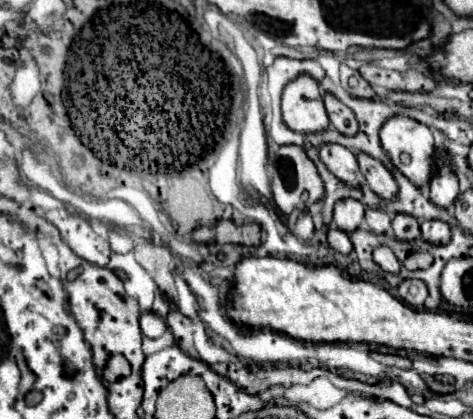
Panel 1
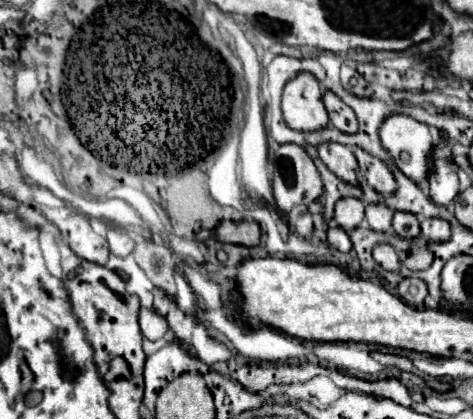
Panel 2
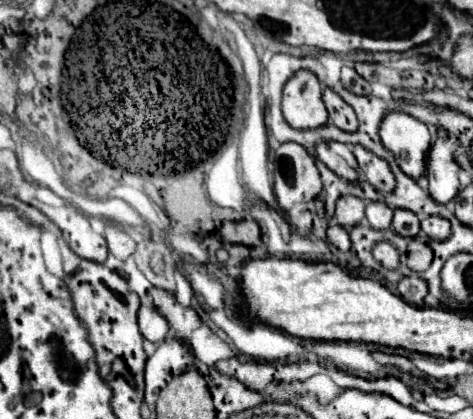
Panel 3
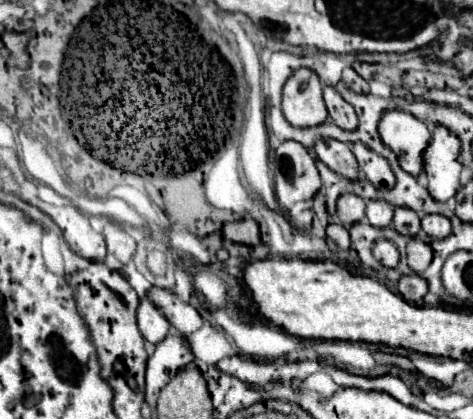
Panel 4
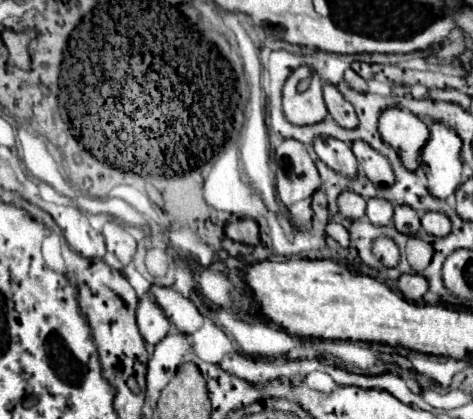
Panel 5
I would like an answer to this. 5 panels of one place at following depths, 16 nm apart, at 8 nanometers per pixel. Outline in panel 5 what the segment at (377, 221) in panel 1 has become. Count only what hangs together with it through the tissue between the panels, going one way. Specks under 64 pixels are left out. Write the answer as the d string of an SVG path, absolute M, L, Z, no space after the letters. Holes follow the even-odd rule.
M370 198L366 206L366 218L376 226L388 226L392 220L392 204L384 198Z

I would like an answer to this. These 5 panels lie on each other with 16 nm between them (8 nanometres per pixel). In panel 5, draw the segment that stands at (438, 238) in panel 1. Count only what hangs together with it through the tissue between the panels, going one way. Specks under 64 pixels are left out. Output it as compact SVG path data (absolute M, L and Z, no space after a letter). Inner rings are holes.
M428 212L428 214L422 216L422 228L424 228L426 234L436 236L436 238L448 236L450 220L444 214L440 214L440 212Z

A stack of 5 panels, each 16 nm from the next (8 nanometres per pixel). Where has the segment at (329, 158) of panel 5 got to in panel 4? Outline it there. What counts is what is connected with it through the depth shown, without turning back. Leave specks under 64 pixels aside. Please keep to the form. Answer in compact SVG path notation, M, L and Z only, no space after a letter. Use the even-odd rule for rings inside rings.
M320 140L320 144L316 144L314 150L316 150L318 160L322 160L336 174L348 180L356 180L360 176L358 162L348 144L338 142L338 140Z

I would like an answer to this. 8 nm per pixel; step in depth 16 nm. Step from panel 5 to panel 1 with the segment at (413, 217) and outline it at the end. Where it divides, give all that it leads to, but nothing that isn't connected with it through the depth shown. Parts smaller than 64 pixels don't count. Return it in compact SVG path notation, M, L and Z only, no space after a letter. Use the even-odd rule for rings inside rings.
M396 214L392 220L392 234L402 240L402 242L412 242L420 238L420 228L418 220L406 214Z

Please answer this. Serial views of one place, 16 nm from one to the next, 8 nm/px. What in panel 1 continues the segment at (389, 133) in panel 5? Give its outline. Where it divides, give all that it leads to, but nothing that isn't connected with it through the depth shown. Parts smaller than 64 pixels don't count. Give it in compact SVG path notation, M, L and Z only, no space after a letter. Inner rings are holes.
M394 116L382 126L380 142L386 154L390 156L392 164L396 166L396 170L402 172L408 180L412 180L416 188L426 188L430 184L430 178L436 174L436 144L434 144L434 136L428 126L412 118Z

